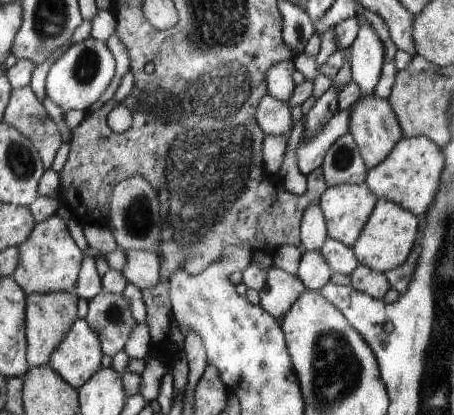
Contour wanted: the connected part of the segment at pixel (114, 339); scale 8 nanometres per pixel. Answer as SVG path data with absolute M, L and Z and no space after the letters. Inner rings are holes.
M100 291L89 304L85 319L100 339L103 354L111 357L123 350L132 329L137 325L123 294L104 291Z

